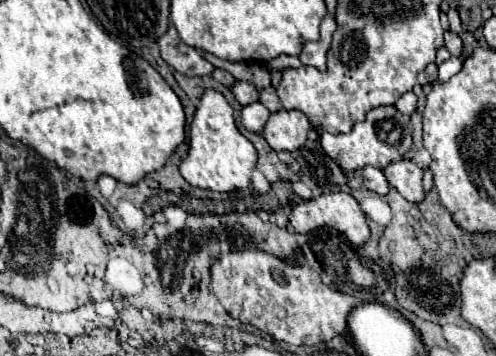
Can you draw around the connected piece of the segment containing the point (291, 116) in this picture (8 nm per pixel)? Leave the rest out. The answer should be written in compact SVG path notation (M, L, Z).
M280 110L270 116L262 136L270 144L272 150L300 150L306 144L306 136L310 130L308 118L298 110Z

